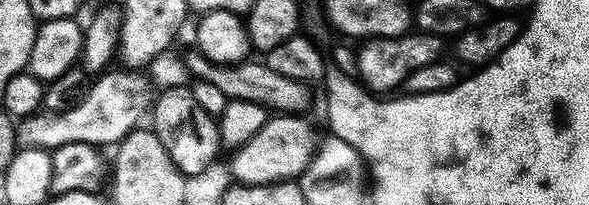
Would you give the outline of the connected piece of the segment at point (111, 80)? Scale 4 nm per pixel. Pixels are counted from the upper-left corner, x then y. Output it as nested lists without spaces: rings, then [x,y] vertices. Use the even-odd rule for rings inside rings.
[[[130,69],[119,70],[101,74],[77,105],[64,111],[39,111],[25,116],[17,124],[17,146],[53,151],[64,144],[89,143],[95,147],[119,144],[129,132],[137,128],[137,122],[143,115],[145,118],[154,99],[154,89],[145,74]]]

